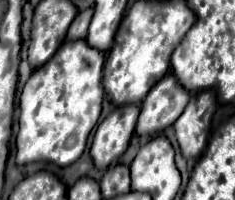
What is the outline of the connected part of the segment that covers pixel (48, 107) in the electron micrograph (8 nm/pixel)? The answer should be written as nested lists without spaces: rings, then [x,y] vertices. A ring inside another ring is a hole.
[[[77,39],[77,41],[65,41],[59,51],[55,51],[55,55],[39,69],[33,71],[33,75],[27,79],[21,95],[19,95],[19,133],[17,133],[17,165],[25,165],[25,163],[33,163],[33,161],[47,161],[47,163],[55,163],[59,167],[71,165],[75,163],[87,143],[89,133],[93,131],[93,127],[99,121],[101,115],[101,105],[103,105],[103,63],[105,63],[105,55],[95,49],[89,47],[89,43],[85,39]],[[75,135],[77,141],[75,145],[67,145],[65,141]]]

